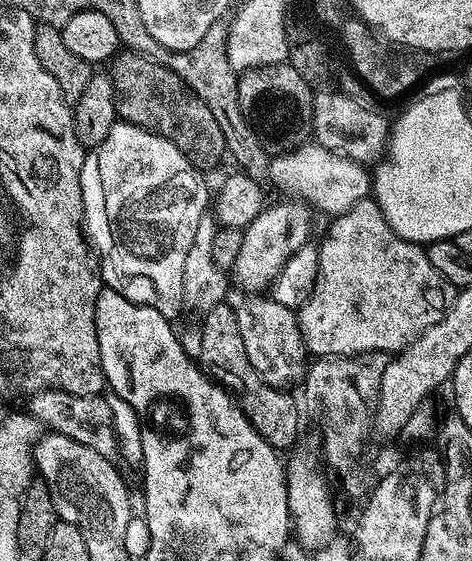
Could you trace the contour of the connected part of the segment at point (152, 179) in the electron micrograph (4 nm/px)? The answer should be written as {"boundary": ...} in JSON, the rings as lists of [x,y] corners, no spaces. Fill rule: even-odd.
{"boundary":[[[121,121],[115,122],[107,139],[98,147],[93,148],[92,153],[87,154],[80,173],[82,204],[84,205],[84,213],[82,214],[84,230],[97,258],[100,260],[103,284],[112,288],[116,293],[128,297],[128,301],[156,309],[164,318],[171,321],[177,320],[177,315],[184,311],[184,260],[188,258],[188,249],[192,246],[192,237],[196,237],[196,224],[200,222],[202,215],[207,214],[208,204],[212,199],[211,188],[209,191],[202,179],[205,179],[203,172],[193,167],[188,161],[188,157],[184,157],[184,153],[180,153],[180,149],[176,149],[176,145],[172,145],[172,141],[168,141],[151,131],[140,129],[131,123]]]}

